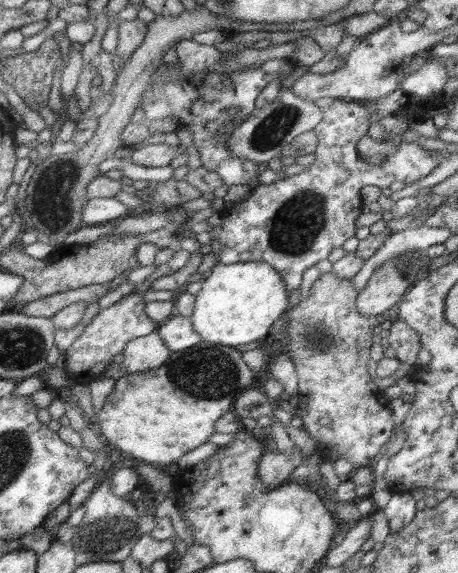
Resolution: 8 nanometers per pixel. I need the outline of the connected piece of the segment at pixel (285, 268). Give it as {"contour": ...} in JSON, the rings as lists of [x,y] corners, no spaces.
{"contour":[[[335,99],[327,108],[322,109],[321,121],[312,129],[317,137],[315,160],[305,171],[277,178],[272,184],[257,185],[245,200],[231,206],[221,213],[221,232],[218,234],[220,250],[216,256],[220,264],[239,262],[265,262],[271,266],[283,280],[294,298],[301,284],[303,271],[317,262],[327,259],[331,250],[340,248],[341,244],[355,234],[355,219],[364,211],[360,191],[363,186],[372,185],[385,188],[394,183],[408,186],[424,178],[441,163],[442,153],[428,151],[414,143],[401,141],[395,153],[389,154],[386,160],[377,166],[362,162],[356,150],[358,141],[368,132],[369,120],[366,106],[353,100]]]}

